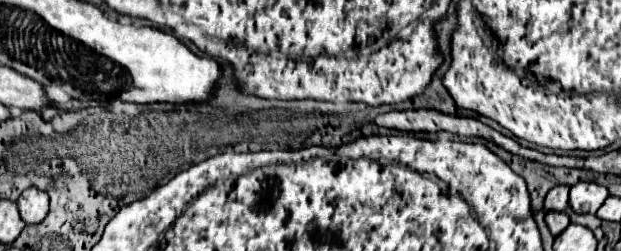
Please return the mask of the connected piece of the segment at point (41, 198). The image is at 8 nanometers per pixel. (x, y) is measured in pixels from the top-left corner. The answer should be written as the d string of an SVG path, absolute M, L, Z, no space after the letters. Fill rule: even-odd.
M36 186L24 190L18 198L18 210L26 224L38 224L48 212L48 194Z

